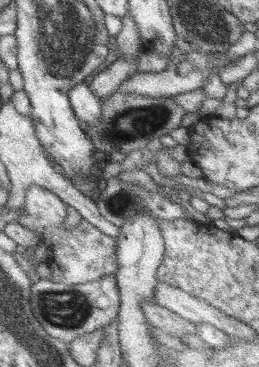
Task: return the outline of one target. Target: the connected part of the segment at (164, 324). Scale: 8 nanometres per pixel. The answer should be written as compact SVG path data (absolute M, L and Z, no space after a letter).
M153 300L144 301L142 310L144 316L146 316L146 322L156 328L160 328L168 336L180 338L180 335L194 335L194 331L196 331L194 324L184 320L176 313L158 306Z

